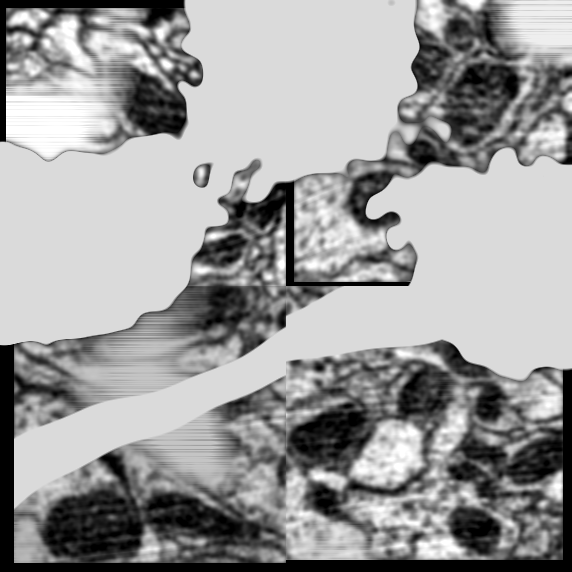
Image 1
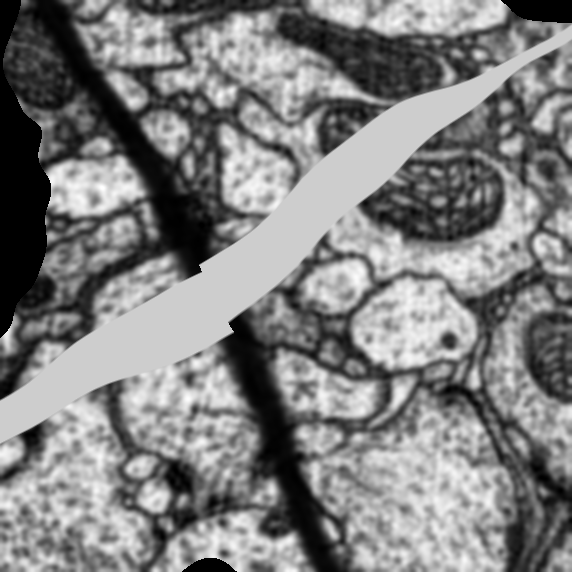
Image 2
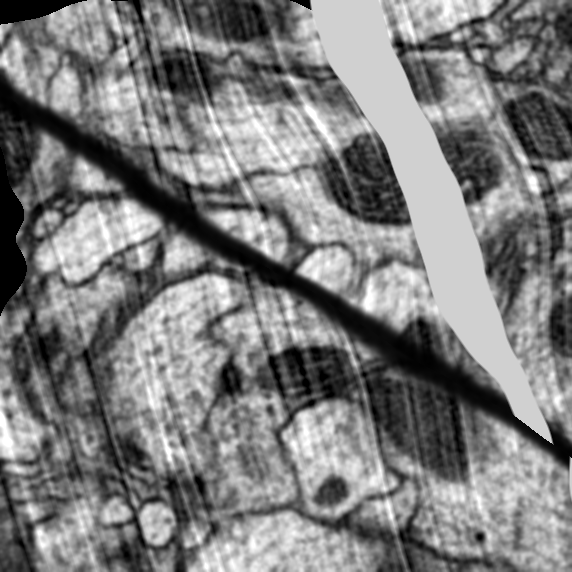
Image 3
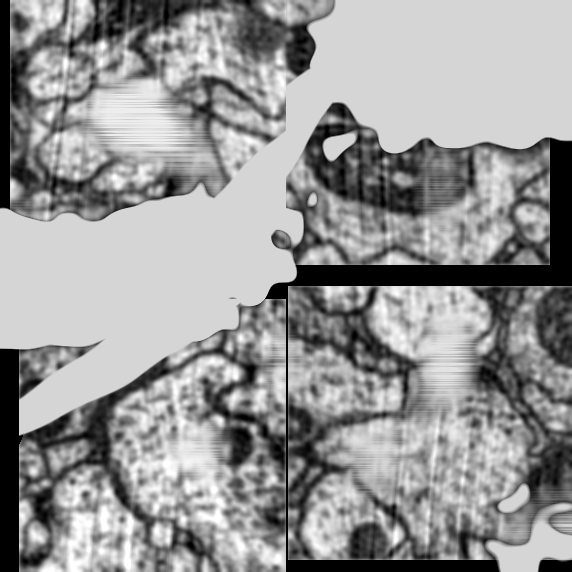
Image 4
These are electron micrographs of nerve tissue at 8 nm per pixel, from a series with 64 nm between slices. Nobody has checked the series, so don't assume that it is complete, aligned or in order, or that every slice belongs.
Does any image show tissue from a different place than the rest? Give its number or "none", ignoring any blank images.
1

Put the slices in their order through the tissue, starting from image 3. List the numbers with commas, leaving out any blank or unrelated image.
3, 2, 4

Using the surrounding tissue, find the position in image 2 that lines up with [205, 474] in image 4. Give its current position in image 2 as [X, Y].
[222, 412]

